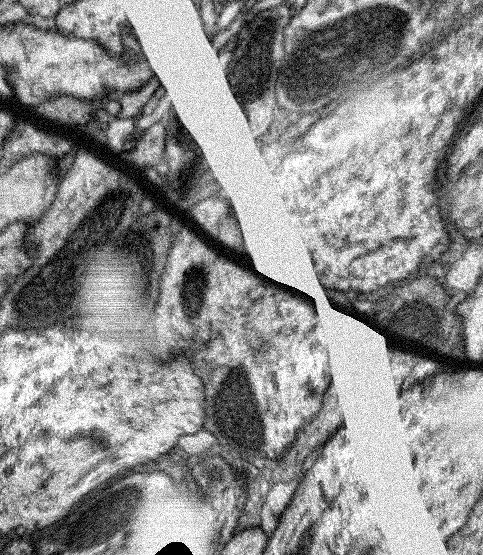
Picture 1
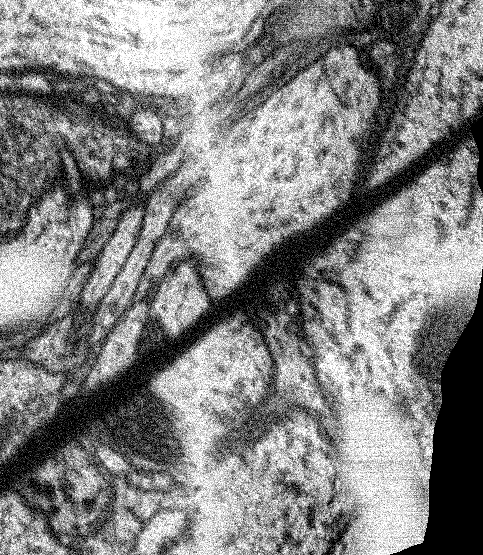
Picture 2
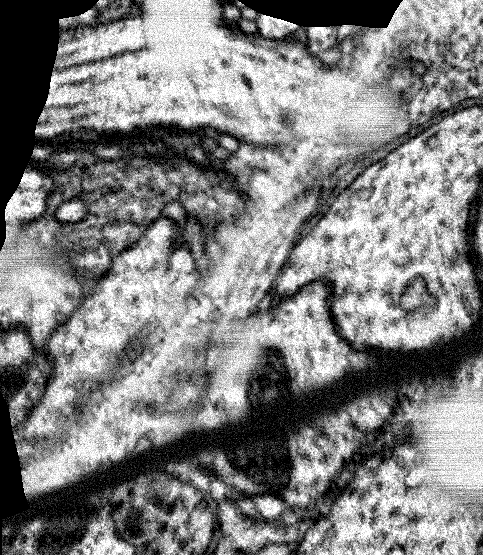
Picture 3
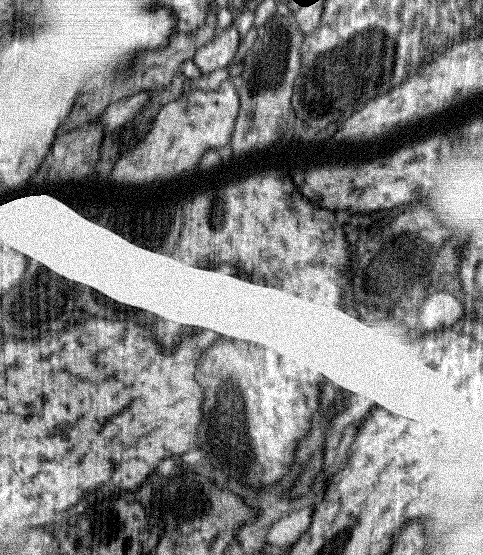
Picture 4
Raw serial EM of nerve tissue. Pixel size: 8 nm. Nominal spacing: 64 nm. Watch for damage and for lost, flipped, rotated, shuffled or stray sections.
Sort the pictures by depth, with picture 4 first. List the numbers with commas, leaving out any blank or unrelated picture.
4, 1, 3, 2

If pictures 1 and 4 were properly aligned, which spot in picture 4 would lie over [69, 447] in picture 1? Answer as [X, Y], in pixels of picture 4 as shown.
[81, 449]

